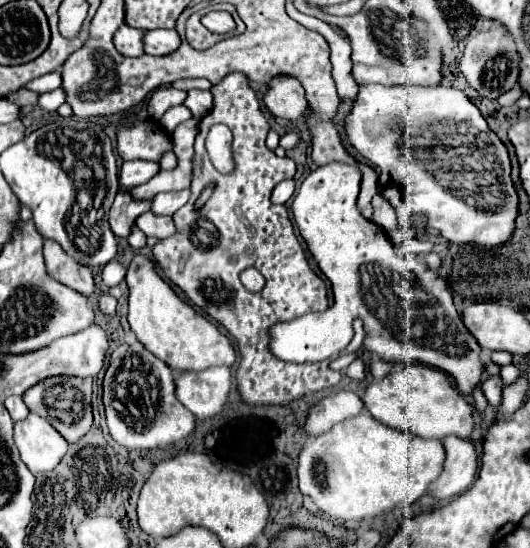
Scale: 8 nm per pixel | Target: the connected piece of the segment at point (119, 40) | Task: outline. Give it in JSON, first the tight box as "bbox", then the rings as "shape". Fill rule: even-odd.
{"bbox":[114,25,144,57],"shape":[[[122,25],[116,33],[114,33],[114,47],[118,49],[118,53],[126,55],[126,57],[138,57],[144,53],[142,49],[142,29],[134,29],[128,25]]]}

